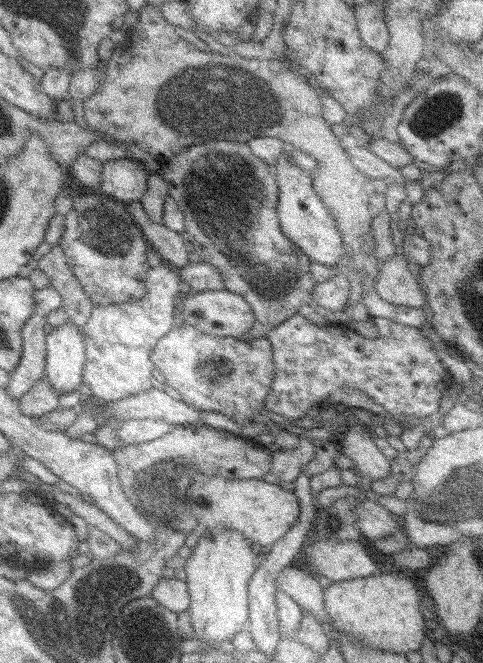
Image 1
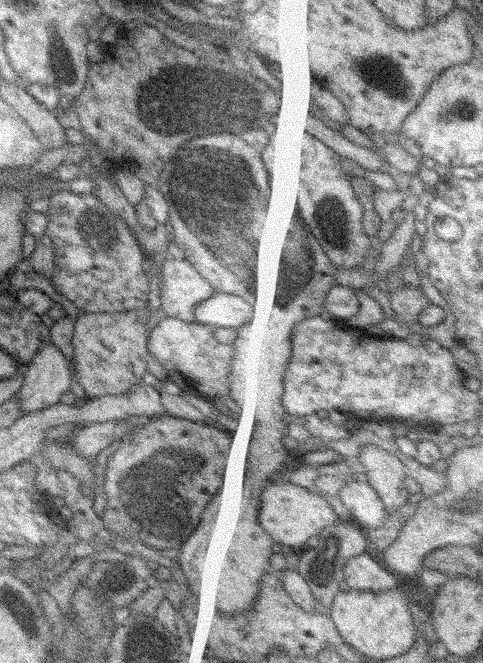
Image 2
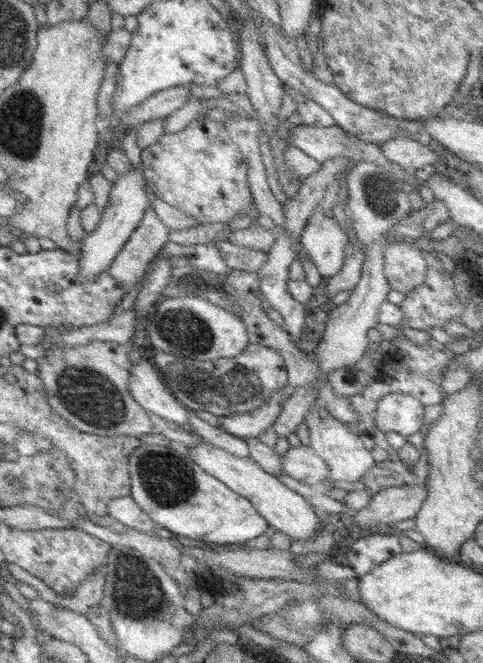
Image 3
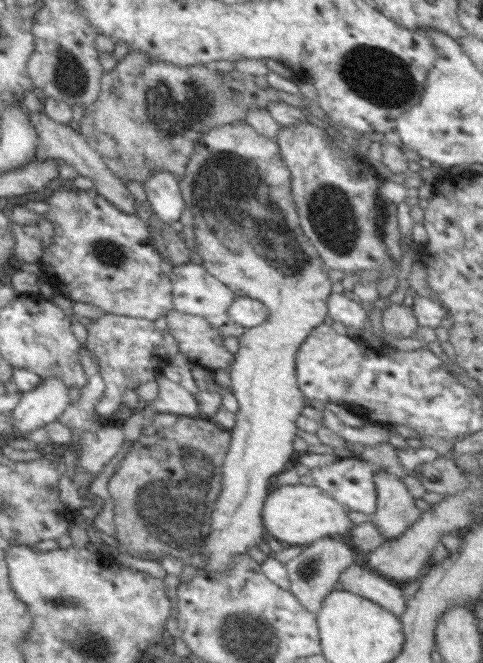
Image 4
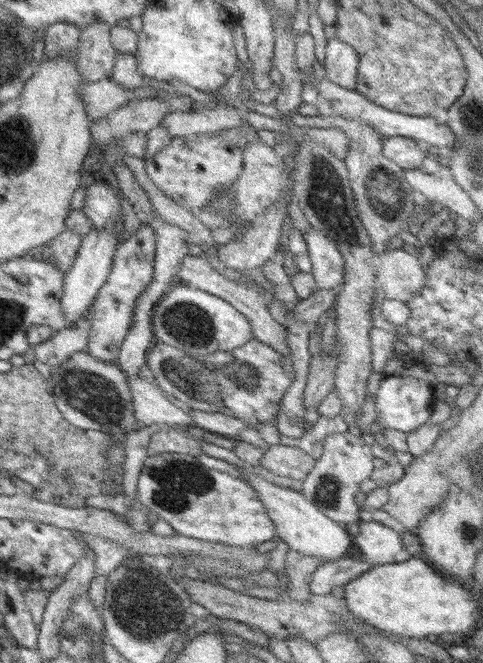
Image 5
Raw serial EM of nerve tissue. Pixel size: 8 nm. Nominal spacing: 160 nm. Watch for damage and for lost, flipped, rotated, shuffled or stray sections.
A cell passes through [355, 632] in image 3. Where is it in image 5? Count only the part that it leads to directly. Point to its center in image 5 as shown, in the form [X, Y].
[340, 651]

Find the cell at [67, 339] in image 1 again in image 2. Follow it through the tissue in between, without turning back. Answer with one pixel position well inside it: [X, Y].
[47, 376]

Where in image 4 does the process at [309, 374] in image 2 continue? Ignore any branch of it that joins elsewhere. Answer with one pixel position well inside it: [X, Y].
[409, 388]

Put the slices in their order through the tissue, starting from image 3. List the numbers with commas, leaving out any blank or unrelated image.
3, 5, 1, 2, 4

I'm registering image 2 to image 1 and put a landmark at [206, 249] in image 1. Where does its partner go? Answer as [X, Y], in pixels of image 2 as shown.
[192, 248]

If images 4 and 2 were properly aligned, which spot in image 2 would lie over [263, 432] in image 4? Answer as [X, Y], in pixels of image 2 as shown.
[266, 432]

